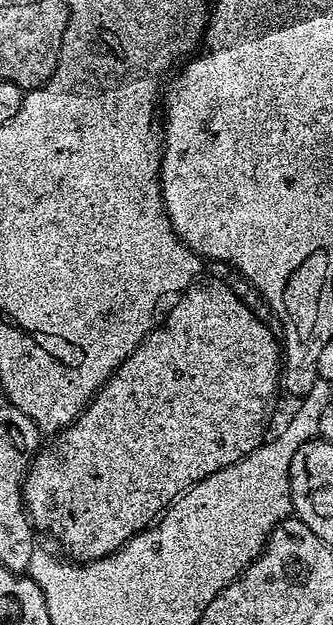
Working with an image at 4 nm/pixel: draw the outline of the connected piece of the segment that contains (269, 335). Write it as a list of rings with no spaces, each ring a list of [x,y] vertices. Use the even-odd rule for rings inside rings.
[[[205,279],[195,282],[181,292],[179,299],[182,300],[167,313],[166,324],[163,327],[155,326],[150,334],[140,341],[136,350],[112,372],[110,380],[94,392],[90,404],[68,426],[57,432],[47,447],[45,444],[30,460],[26,478],[22,480],[22,505],[26,508],[27,516],[39,532],[47,531],[62,546],[63,556],[79,564],[85,565],[108,557],[113,551],[119,551],[133,535],[151,526],[178,496],[190,490],[195,483],[240,461],[264,441],[267,434],[266,422],[270,419],[274,398],[280,395],[280,368],[284,355],[280,350],[279,336],[275,332],[274,336],[269,325],[261,323],[250,312],[249,305],[228,284],[221,283],[218,279]]]

